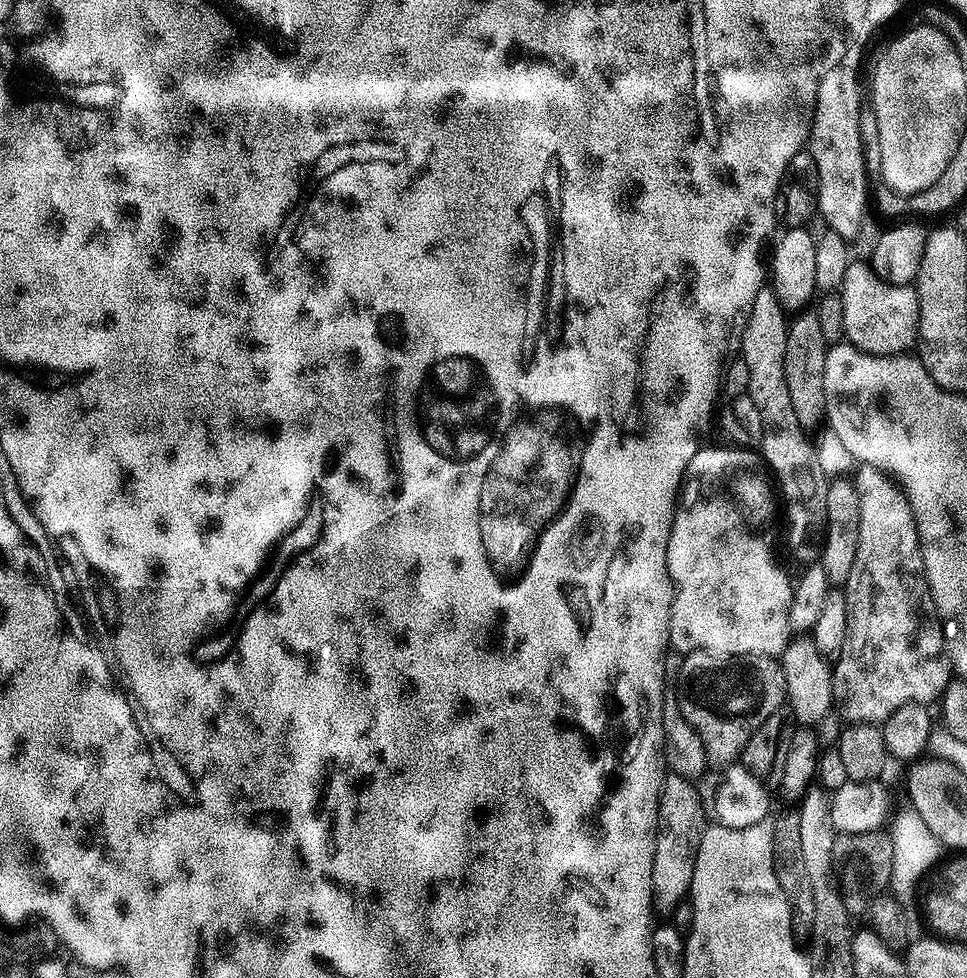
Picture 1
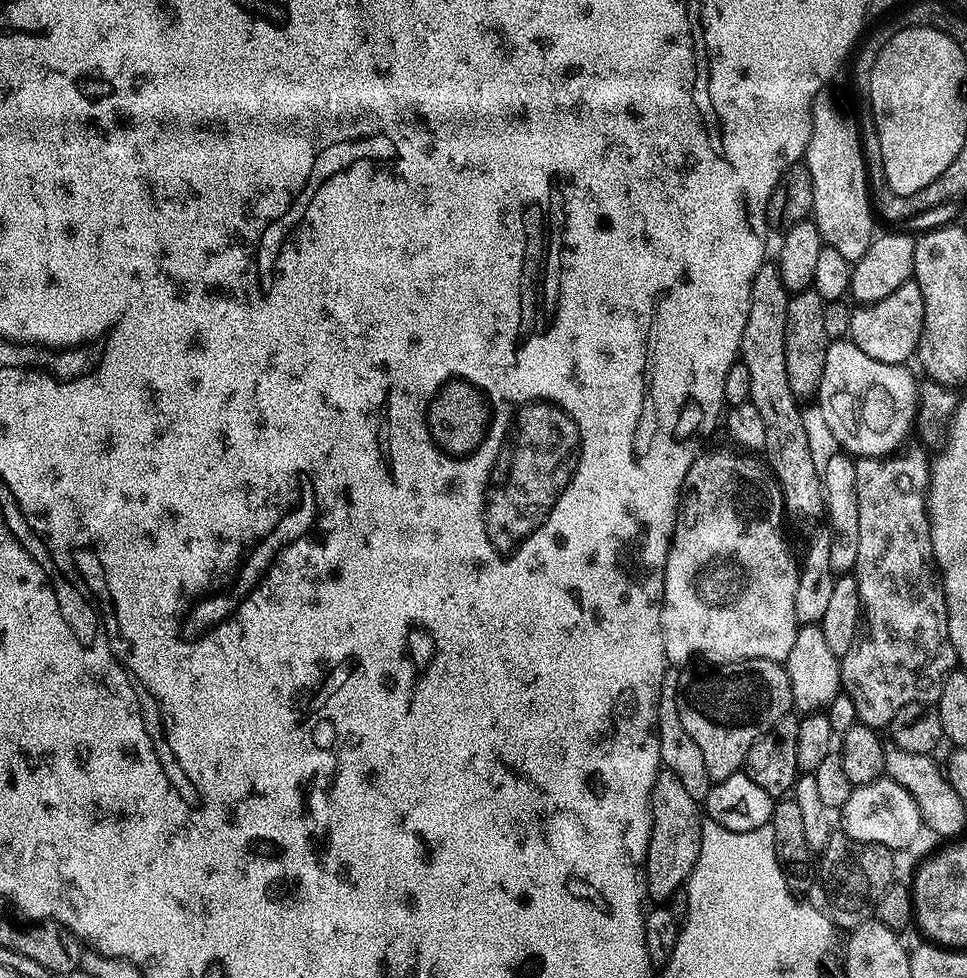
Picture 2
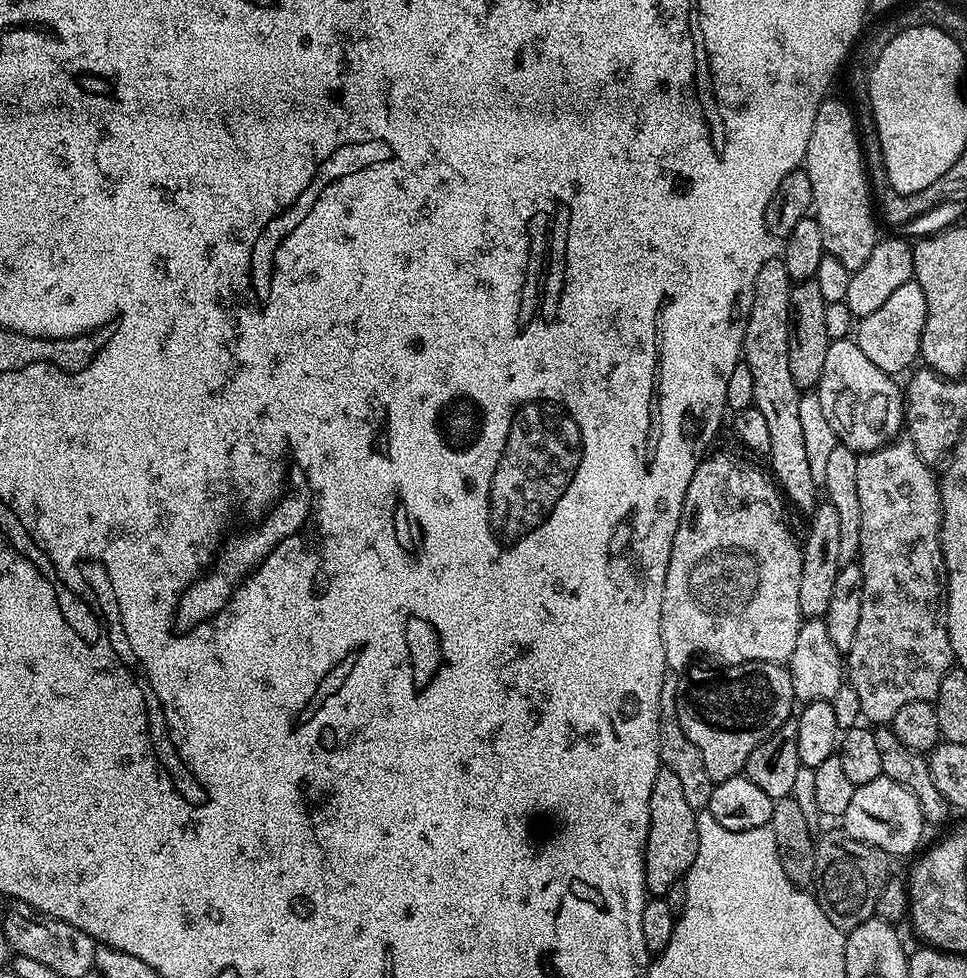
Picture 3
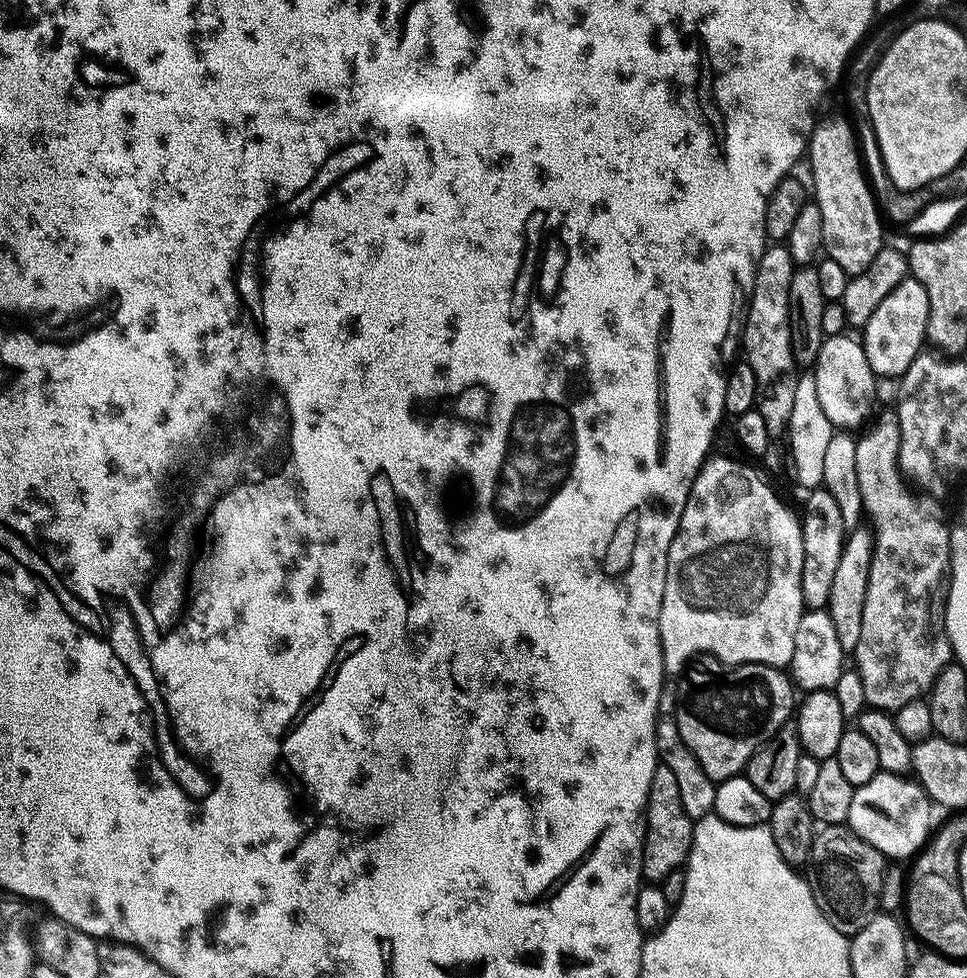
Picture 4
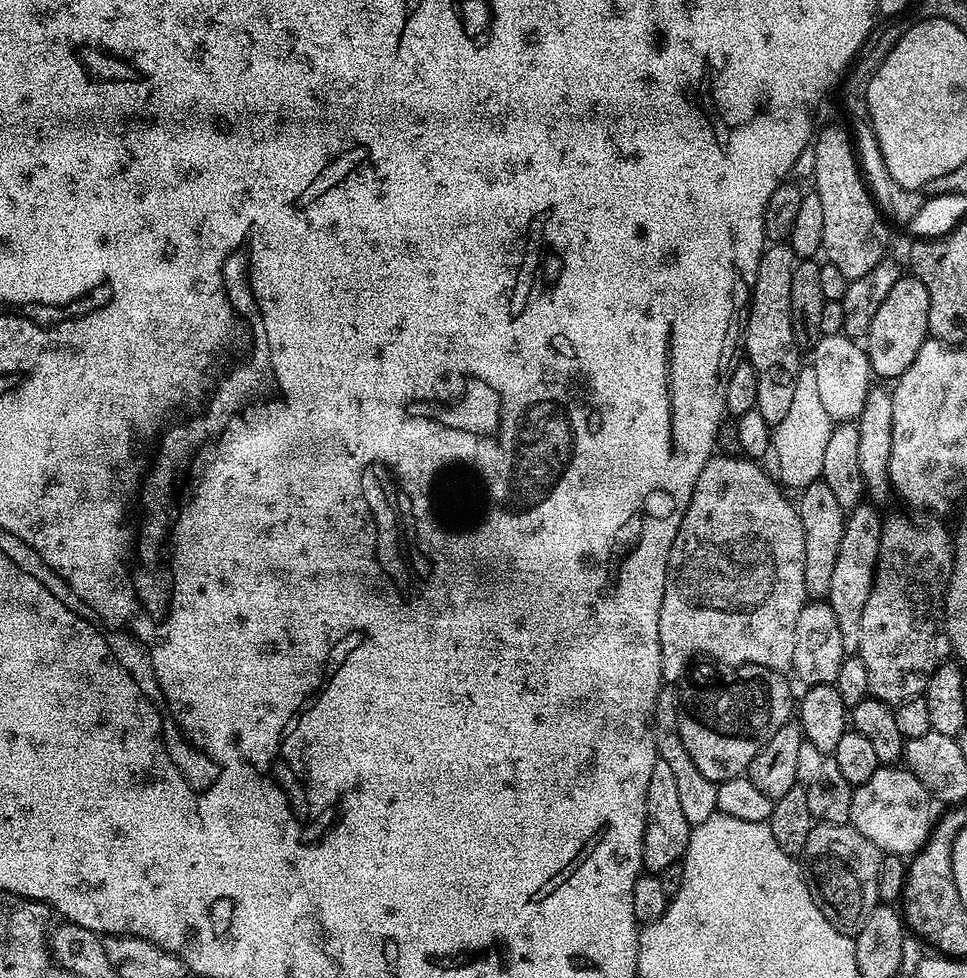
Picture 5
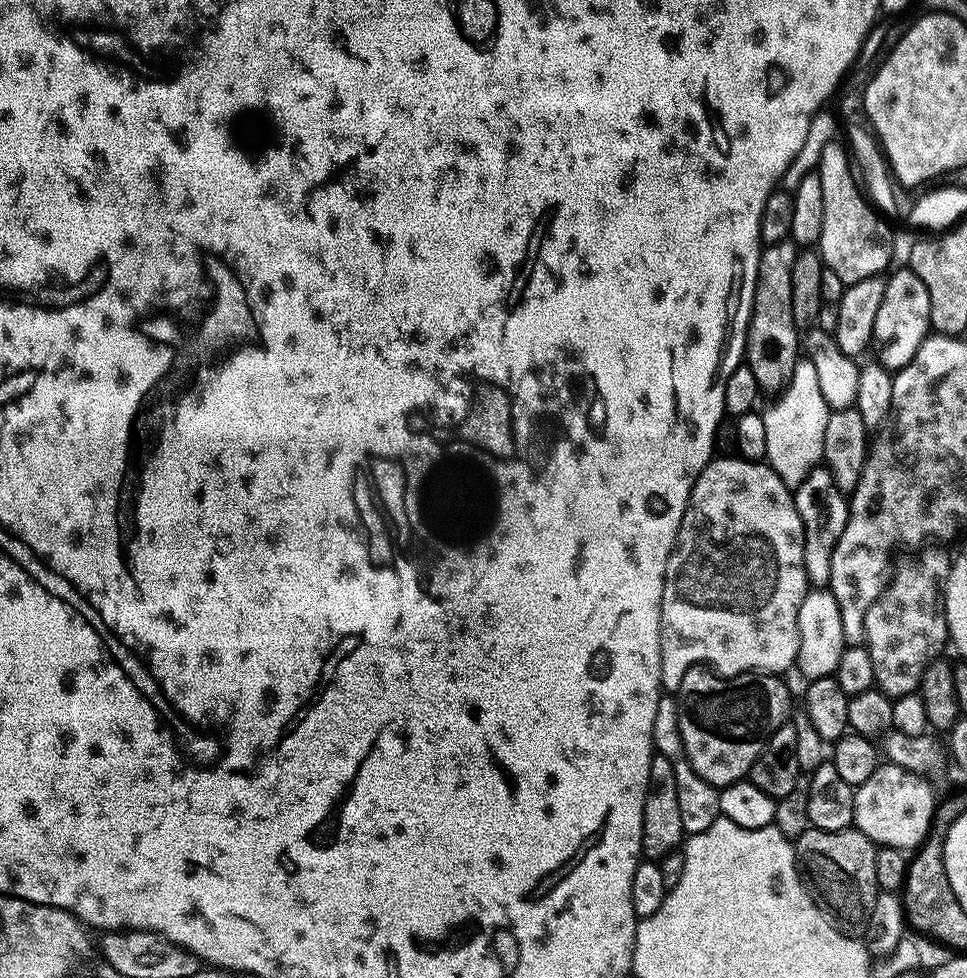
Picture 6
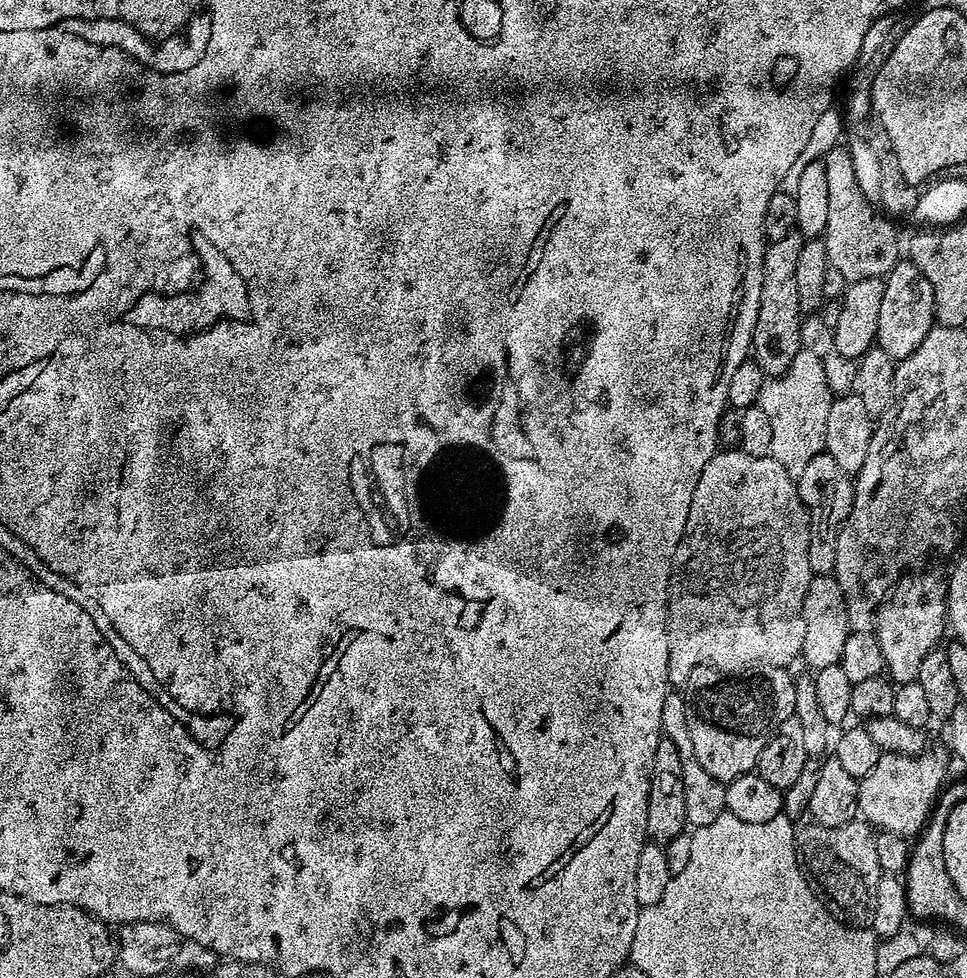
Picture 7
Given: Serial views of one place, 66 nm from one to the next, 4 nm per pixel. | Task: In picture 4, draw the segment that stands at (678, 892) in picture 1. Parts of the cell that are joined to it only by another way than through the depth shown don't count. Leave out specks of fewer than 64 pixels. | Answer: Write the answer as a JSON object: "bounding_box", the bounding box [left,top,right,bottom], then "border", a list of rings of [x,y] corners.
{"bounding_box":[643,763,694,882],"border":[[[657,763],[654,778],[650,778],[648,805],[644,807],[644,827],[643,879],[648,882],[662,882],[671,872],[679,872],[687,865],[694,827],[694,821],[682,806],[674,773],[665,764]]]}

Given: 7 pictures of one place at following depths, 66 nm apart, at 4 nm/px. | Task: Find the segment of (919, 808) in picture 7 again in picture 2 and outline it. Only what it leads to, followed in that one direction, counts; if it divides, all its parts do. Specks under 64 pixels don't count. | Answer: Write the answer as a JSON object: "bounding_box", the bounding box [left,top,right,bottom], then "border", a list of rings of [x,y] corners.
{"bounding_box":[839,778,922,850],"border":[[[881,778],[869,784],[857,784],[844,807],[839,809],[839,827],[858,842],[881,844],[893,850],[904,848],[922,832],[920,811],[914,798],[898,782]]]}

